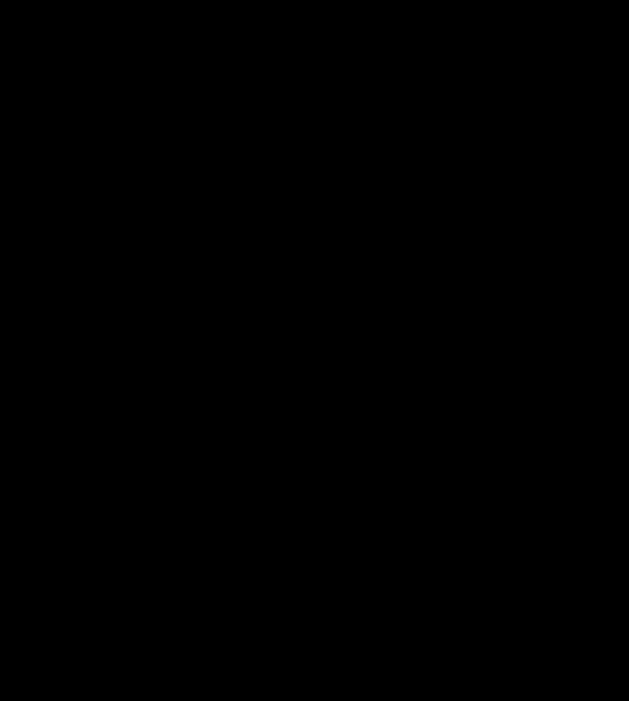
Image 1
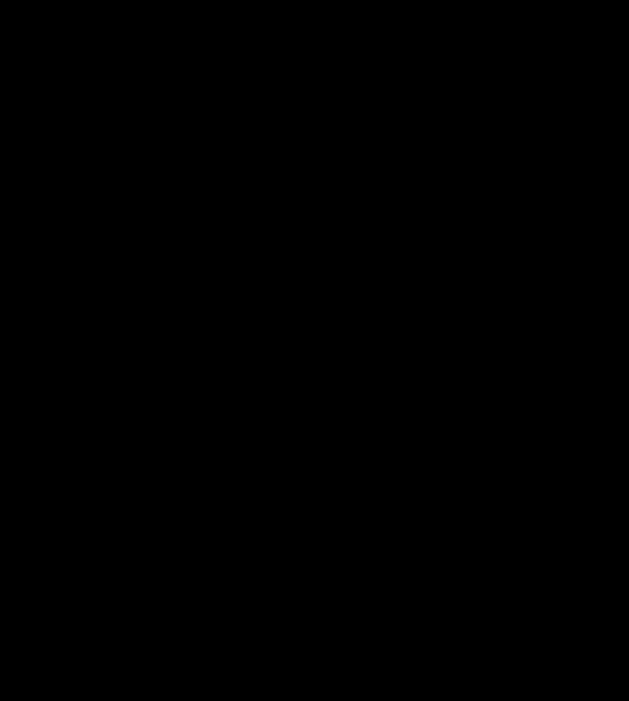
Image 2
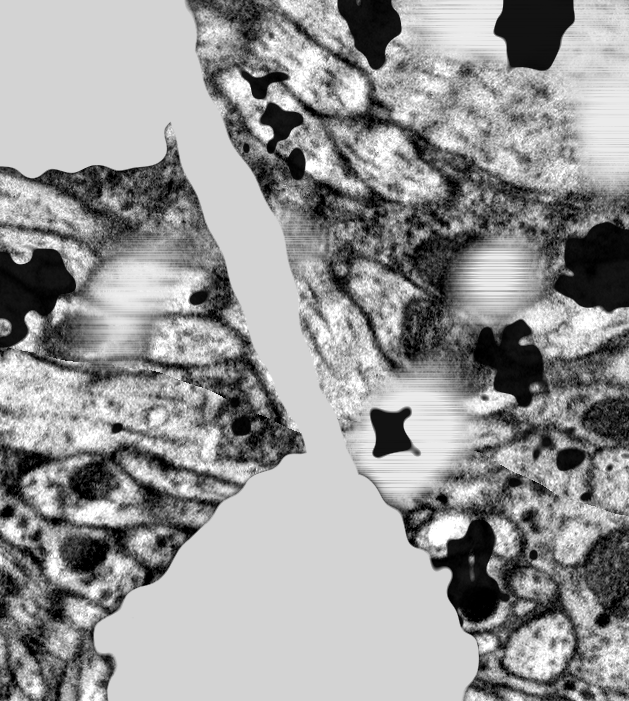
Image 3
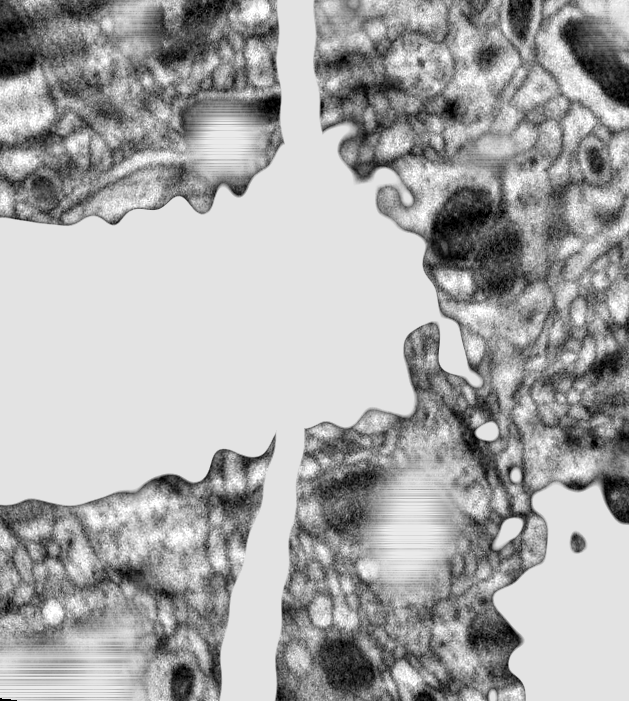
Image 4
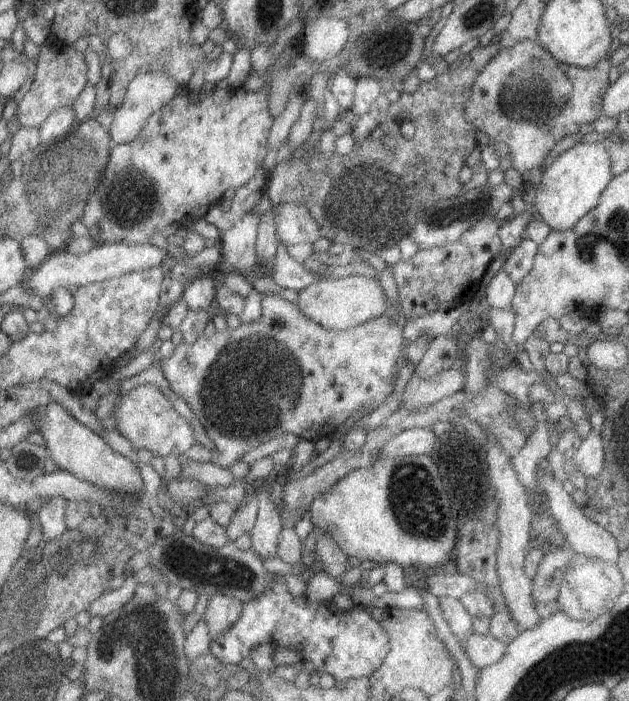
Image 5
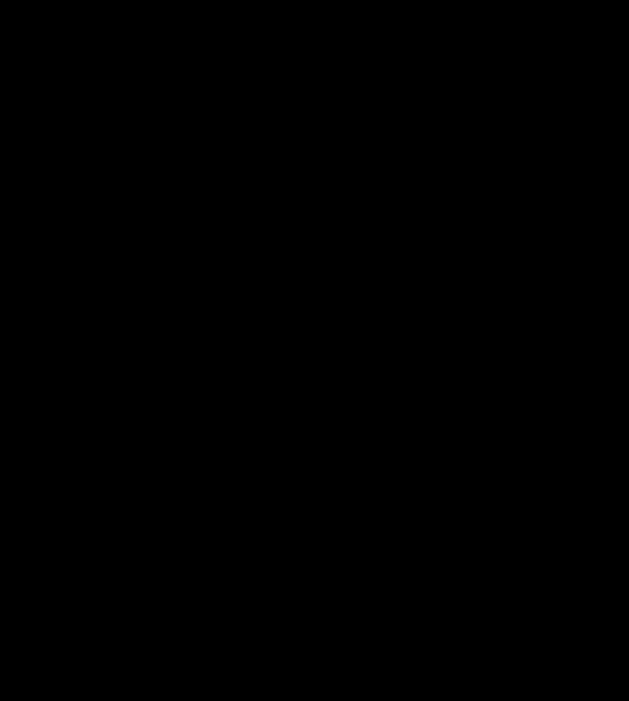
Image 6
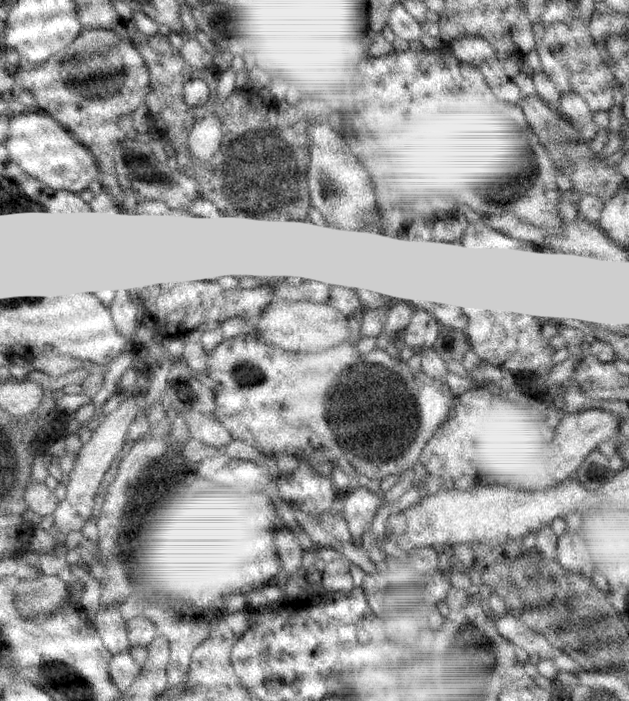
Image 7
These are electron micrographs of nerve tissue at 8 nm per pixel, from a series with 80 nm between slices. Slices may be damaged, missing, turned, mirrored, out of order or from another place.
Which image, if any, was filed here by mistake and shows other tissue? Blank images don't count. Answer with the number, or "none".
3

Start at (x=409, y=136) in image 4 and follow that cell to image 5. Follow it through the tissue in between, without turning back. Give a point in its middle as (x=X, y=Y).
(x=333, y=562)

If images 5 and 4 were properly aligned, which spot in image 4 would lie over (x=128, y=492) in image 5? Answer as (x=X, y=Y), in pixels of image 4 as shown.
(x=148, y=178)

